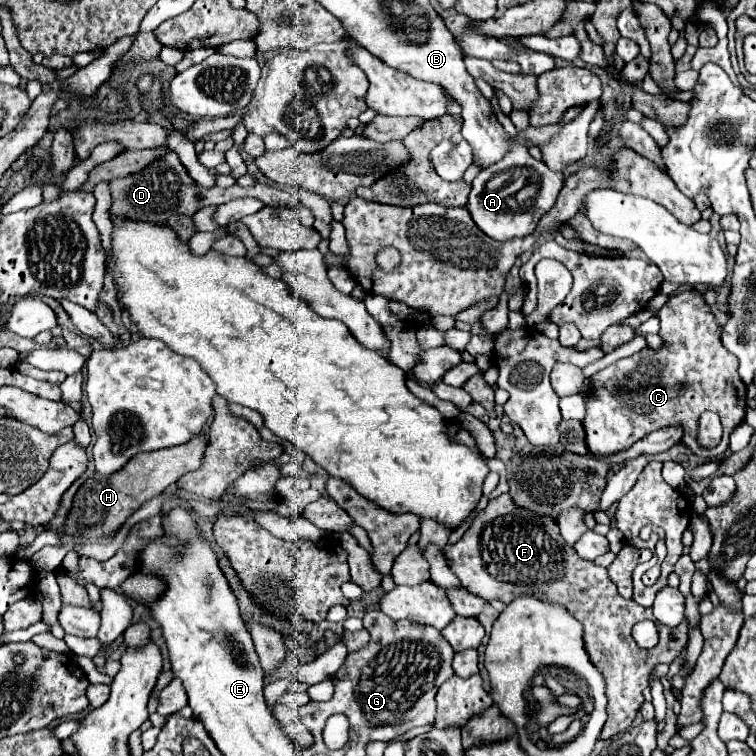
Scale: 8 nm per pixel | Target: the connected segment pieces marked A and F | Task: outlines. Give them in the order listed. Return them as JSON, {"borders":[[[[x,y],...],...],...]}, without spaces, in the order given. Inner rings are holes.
{"borders":[[[[513,145],[513,149],[509,149],[509,153],[501,161],[497,161],[489,169],[483,169],[475,177],[467,209],[469,213],[473,213],[473,221],[483,233],[497,241],[507,241],[511,237],[533,233],[537,221],[555,203],[555,199],[551,197],[555,197],[561,187],[561,171],[551,171],[543,161],[533,159],[527,149],[523,149],[521,145]]],[[[507,493],[491,499],[457,543],[445,545],[445,557],[461,585],[487,601],[501,599],[509,603],[513,595],[527,593],[529,589],[529,593],[565,605],[569,613],[583,623],[587,653],[607,681],[609,705],[607,723],[601,731],[603,739],[623,733],[633,723],[643,703],[641,691],[649,685],[651,669],[659,663],[671,663],[687,643],[687,617],[677,629],[669,629],[655,621],[651,608],[619,597],[605,567],[577,557],[577,551],[563,541],[551,517],[541,517],[517,507]],[[645,619],[655,621],[659,627],[659,643],[653,649],[641,649],[631,637],[631,627]]]]}

